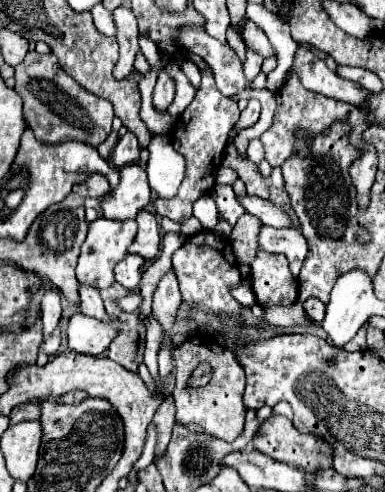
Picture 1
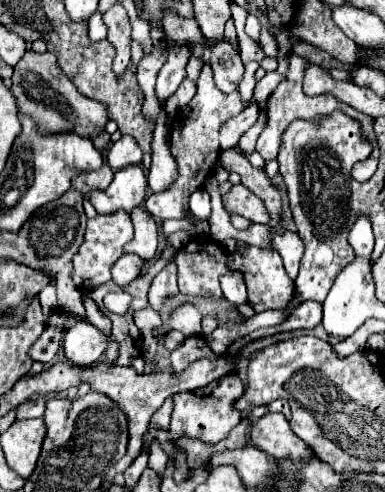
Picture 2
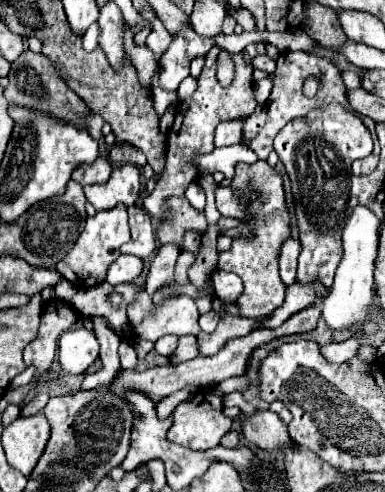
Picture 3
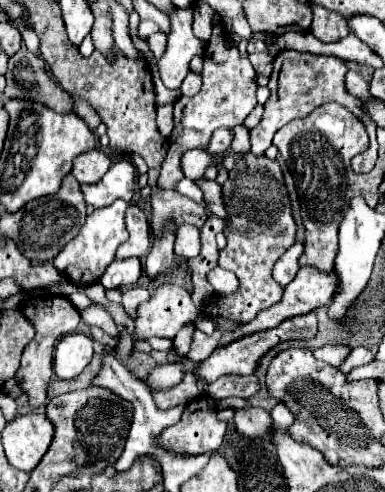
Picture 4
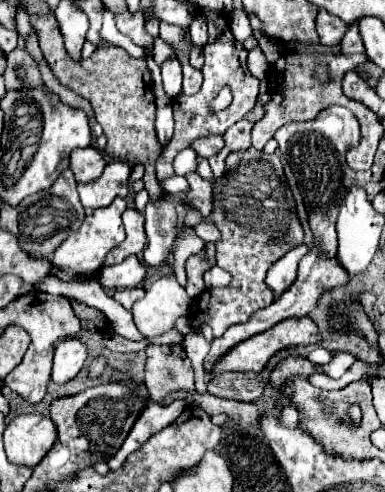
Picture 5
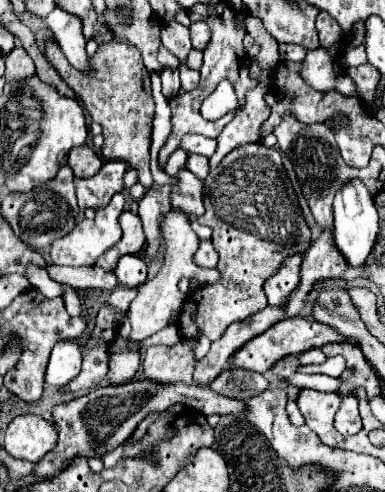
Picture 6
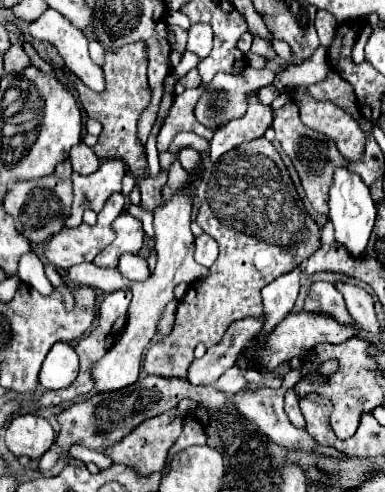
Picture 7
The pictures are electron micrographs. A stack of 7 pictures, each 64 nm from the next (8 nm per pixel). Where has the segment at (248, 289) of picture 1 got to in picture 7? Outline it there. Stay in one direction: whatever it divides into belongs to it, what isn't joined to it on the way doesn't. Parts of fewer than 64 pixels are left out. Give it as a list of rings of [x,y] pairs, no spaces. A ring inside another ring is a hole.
[[[178,190],[170,202],[164,202],[154,212],[154,240],[156,240],[156,254],[158,264],[154,274],[140,284],[134,284],[128,280],[126,288],[132,292],[132,302],[128,308],[128,322],[122,332],[122,336],[114,342],[114,346],[94,364],[92,376],[96,382],[98,392],[106,390],[118,390],[124,386],[130,386],[138,380],[140,364],[142,364],[142,352],[150,344],[152,336],[156,334],[156,326],[160,322],[160,314],[168,306],[170,300],[176,300],[174,288],[180,282],[196,282],[208,276],[208,268],[194,262],[194,234],[190,230],[192,220],[192,196],[194,190]]]

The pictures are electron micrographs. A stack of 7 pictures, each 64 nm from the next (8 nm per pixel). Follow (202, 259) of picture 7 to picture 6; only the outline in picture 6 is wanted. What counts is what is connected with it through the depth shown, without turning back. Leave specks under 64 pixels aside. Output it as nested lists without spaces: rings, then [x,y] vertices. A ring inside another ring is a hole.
[[[202,240],[200,242],[200,248],[194,254],[194,264],[196,266],[202,266],[202,268],[216,268],[216,262],[218,262],[218,254],[214,250],[212,242]]]

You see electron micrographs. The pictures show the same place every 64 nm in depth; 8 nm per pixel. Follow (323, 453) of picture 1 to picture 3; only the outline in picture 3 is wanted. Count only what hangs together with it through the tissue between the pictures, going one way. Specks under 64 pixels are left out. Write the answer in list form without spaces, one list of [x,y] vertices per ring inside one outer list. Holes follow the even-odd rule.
[[[260,410],[254,416],[246,416],[242,434],[248,442],[268,452],[278,452],[280,448],[288,448],[288,444],[294,444],[288,436],[288,426],[270,410]]]

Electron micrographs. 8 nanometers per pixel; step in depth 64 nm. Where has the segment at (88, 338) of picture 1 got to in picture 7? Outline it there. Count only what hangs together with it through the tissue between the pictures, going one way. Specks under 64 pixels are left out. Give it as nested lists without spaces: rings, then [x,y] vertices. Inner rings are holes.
[[[60,342],[54,344],[48,352],[42,370],[40,370],[40,384],[48,390],[60,390],[72,384],[78,376],[78,356],[72,344]]]

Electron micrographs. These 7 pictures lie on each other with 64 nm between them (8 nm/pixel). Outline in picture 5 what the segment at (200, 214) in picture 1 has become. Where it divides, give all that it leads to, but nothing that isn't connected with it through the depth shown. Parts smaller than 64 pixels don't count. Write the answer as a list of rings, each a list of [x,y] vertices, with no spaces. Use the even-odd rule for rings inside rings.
[[[174,176],[172,180],[164,180],[160,182],[162,188],[166,188],[168,192],[172,194],[188,194],[190,192],[190,186],[188,186],[188,180],[182,178],[182,176]]]

